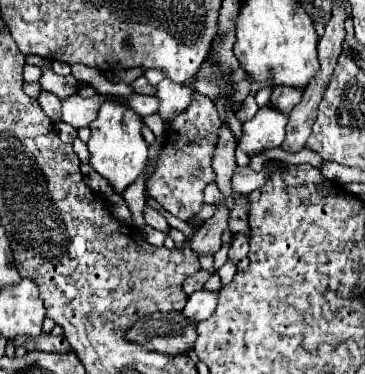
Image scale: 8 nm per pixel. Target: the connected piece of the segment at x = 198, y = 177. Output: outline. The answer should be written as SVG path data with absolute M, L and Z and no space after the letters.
M193 94L191 106L175 122L167 124L167 142L163 144L157 170L147 182L147 192L179 220L191 220L201 210L203 188L207 182L213 182L211 154L219 126L221 120L215 104L201 94Z

